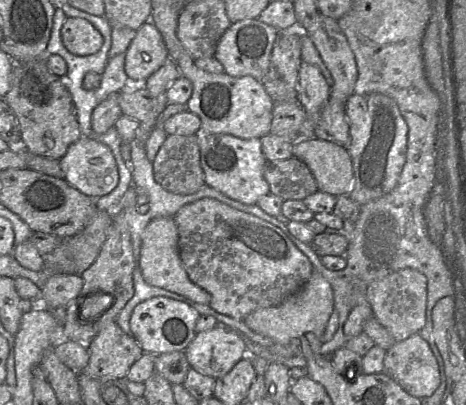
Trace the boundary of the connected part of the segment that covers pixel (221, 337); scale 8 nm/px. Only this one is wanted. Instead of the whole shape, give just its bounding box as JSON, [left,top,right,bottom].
[184,323,247,380]

